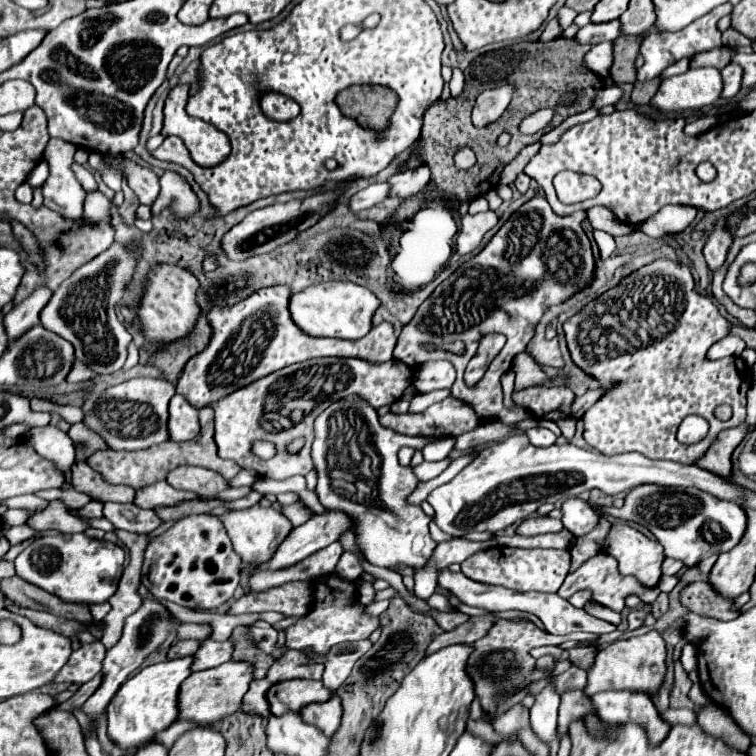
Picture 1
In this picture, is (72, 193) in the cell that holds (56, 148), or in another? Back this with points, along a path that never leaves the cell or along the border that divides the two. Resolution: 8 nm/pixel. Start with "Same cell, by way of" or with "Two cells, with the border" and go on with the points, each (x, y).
Same cell, by way of (63, 171)

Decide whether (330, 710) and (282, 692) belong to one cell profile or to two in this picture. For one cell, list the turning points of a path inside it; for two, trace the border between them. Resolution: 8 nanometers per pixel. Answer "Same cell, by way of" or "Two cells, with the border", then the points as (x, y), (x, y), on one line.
Two cells, with the border (300, 712), (300, 710), (305, 705), (316, 702), (322, 703), (323, 701), (328, 701), (334, 694)

